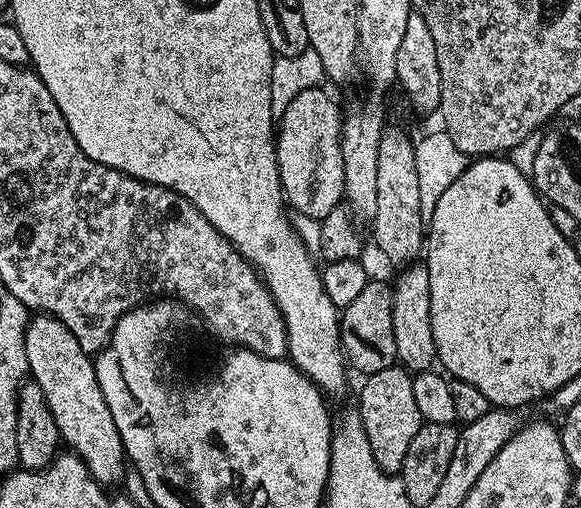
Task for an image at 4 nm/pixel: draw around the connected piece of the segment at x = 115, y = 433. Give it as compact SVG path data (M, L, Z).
M34 315L25 331L25 341L29 376L32 383L43 390L68 451L85 463L89 473L101 485L120 485L127 467L125 447L119 438L119 430L115 430L115 418L111 418L107 398L103 398L103 390L99 390L94 357L79 346L79 338L75 338L75 334L71 334L71 330L54 316Z

